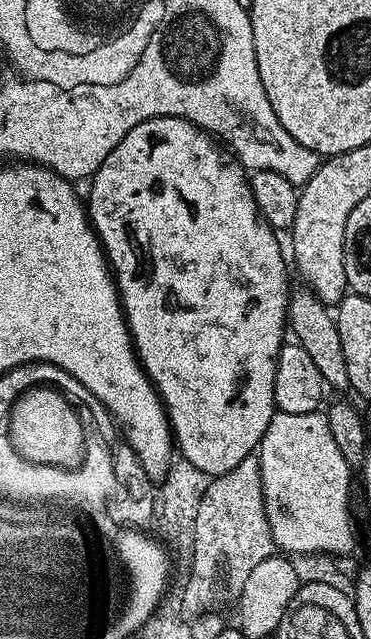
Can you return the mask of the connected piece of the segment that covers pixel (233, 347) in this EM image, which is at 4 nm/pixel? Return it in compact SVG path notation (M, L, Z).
M152 118L131 128L131 132L127 132L127 136L115 144L111 156L103 160L88 186L89 221L105 249L105 257L109 259L113 280L117 283L117 294L121 297L121 307L125 310L125 322L133 337L133 349L137 352L137 359L141 362L145 375L153 381L153 387L157 389L165 406L165 413L169 415L169 429L173 432L180 457L189 460L195 468L208 476L231 472L241 460L260 447L261 437L267 432L267 424L271 424L275 413L273 389L277 357L283 345L281 337L287 334L286 310L291 291L291 283L285 275L285 258L277 243L278 235L257 207L250 186L250 175L228 149L218 145L214 135L206 134L182 118Z

